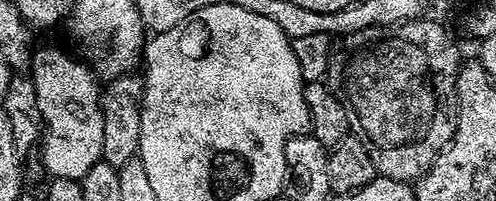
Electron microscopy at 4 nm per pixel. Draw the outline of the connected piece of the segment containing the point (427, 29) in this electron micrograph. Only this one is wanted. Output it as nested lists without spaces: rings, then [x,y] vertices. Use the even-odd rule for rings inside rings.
[[[417,19],[414,21],[403,21],[401,25],[383,25],[382,27],[366,27],[362,31],[354,31],[343,38],[340,50],[333,52],[328,59],[328,70],[326,84],[332,93],[346,107],[346,119],[351,136],[358,138],[362,146],[366,149],[366,154],[370,155],[377,174],[382,177],[389,177],[395,181],[415,182],[426,172],[426,170],[436,161],[436,156],[452,141],[456,134],[456,114],[458,106],[456,103],[456,76],[462,64],[460,49],[452,42],[452,37],[436,21],[424,21]]]

